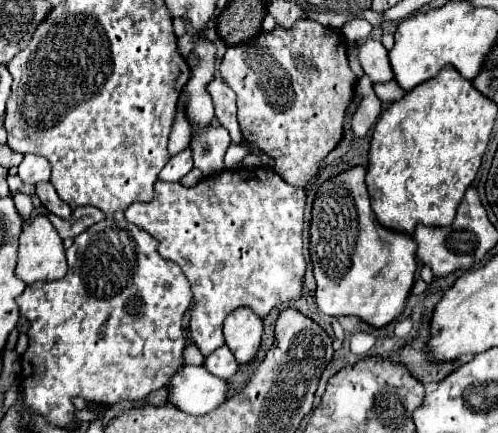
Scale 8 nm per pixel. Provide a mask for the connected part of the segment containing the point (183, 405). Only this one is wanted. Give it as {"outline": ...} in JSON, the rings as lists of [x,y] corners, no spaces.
{"outline":[[[183,366],[167,384],[167,402],[187,414],[207,414],[227,400],[227,382],[207,374],[203,366]]]}

